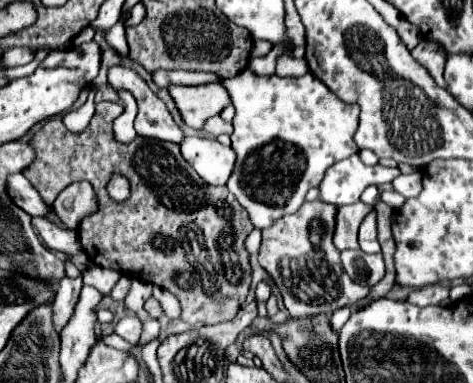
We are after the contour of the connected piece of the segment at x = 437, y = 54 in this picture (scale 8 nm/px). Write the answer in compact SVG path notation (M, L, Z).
M421 40L413 50L411 50L411 56L431 74L431 78L445 86L445 80L443 80L443 68L445 68L445 52L443 48L439 48L439 44L435 44L433 40Z

